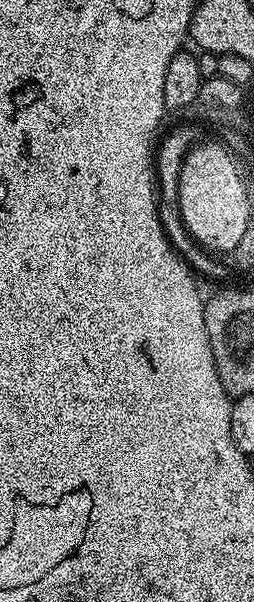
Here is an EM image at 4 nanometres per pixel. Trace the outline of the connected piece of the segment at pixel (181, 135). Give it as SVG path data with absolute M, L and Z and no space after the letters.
M198 122L194 124L182 124L174 127L166 136L163 135L161 142L156 150L155 155L155 173L156 184L158 187L158 215L160 216L161 226L165 230L165 234L170 241L170 245L185 260L191 269L199 275L204 274L208 278L224 278L228 274L233 273L231 263L225 259L215 262L215 258L205 247L198 244L197 241L187 232L181 212L179 212L179 172L182 167L183 160L186 158L187 152L194 145L199 144L205 139L205 127Z

